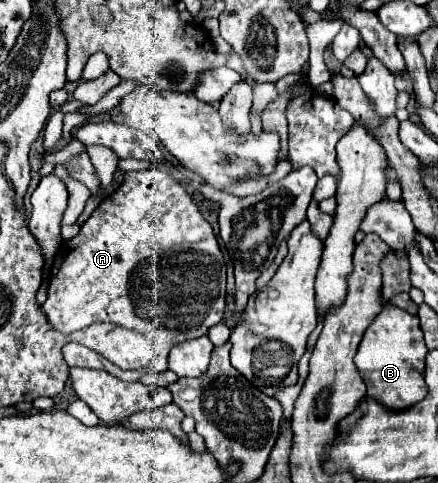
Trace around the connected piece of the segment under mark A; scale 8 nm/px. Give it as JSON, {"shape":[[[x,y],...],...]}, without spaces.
{"shape":[[[153,167],[145,171],[131,171],[125,173],[121,187],[109,195],[81,225],[79,235],[59,247],[59,253],[51,267],[47,301],[41,307],[51,327],[65,335],[97,321],[109,321],[133,331],[141,331],[141,335],[151,345],[151,361],[145,369],[119,369],[117,365],[105,361],[101,355],[79,343],[67,343],[63,347],[63,357],[69,367],[77,365],[103,369],[121,381],[141,381],[148,371],[167,370],[171,347],[207,335],[207,331],[223,319],[225,259],[211,223],[203,217],[195,197],[187,193],[181,183],[175,183]]]}

